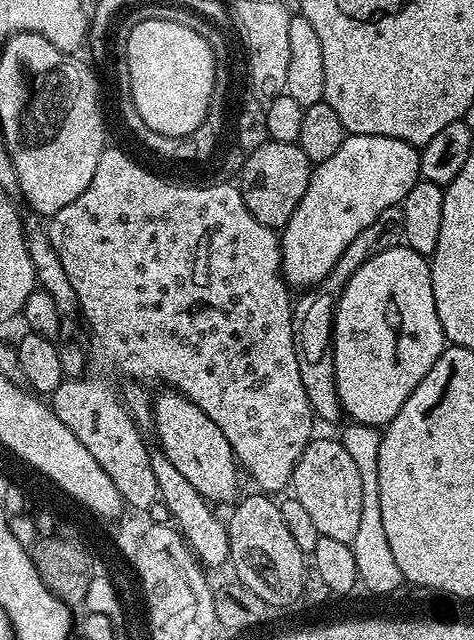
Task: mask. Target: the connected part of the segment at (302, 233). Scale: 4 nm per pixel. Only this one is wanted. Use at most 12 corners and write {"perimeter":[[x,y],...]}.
{"perimeter":[[347,135],[281,229],[310,289],[419,182],[419,151]]}

